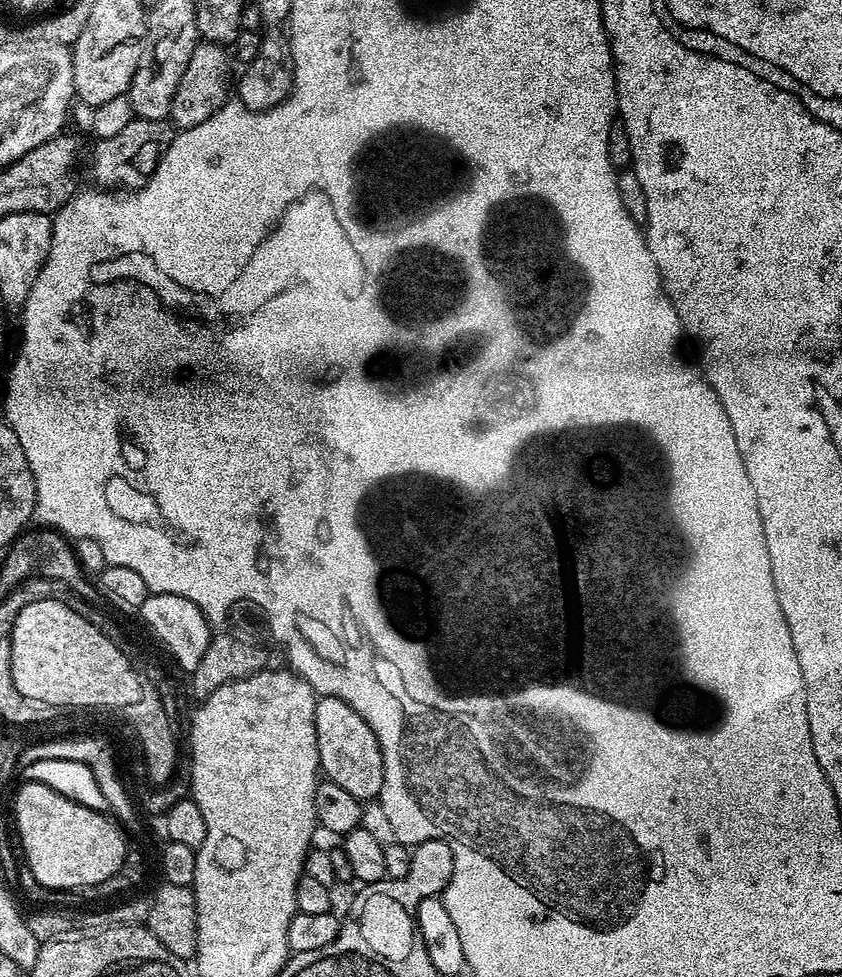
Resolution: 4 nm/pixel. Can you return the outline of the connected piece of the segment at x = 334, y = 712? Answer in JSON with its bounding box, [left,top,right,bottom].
[316,696,384,802]

